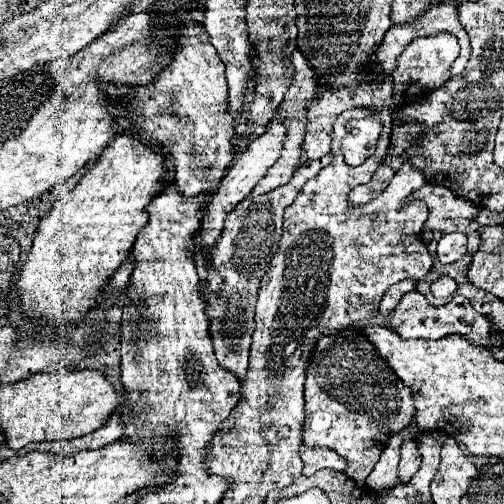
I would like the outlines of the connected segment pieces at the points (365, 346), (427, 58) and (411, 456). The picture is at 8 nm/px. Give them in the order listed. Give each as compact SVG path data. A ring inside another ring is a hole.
M361 328L341 330L337 336L323 334L307 364L303 444L335 448L347 460L347 476L359 486L379 460L387 440L413 422L415 408L411 388L377 356Z
M442 32L427 38L415 38L399 56L397 68L393 72L393 86L395 86L395 98L415 98L415 94L431 92L439 88L445 80L449 80L449 66L459 54L457 38L451 34Z
M405 440L401 444L401 462L399 462L399 480L409 482L411 476L417 472L421 464L421 456L417 452L417 442L415 440Z

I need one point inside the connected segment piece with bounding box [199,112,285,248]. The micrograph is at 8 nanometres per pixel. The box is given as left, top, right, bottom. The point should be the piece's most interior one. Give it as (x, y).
(250, 166)

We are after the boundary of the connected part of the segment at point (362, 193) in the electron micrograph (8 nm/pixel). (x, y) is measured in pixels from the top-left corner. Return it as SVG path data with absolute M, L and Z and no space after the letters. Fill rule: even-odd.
M387 164L381 166L367 184L359 184L357 188L353 188L349 192L349 204L351 206L363 206L363 204L375 200L387 188L391 178L393 178L393 168L389 168Z

